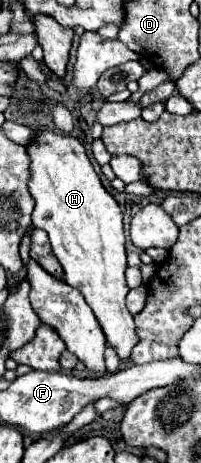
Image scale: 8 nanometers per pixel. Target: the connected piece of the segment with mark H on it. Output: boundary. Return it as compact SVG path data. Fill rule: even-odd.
M48 128L32 130L34 138L26 146L30 156L28 190L36 200L32 224L34 228L46 230L52 252L64 268L64 282L80 290L98 318L108 344L116 348L120 360L128 360L138 336L134 332L134 318L124 304L128 286L124 280L126 252L122 210L102 186L80 140Z

